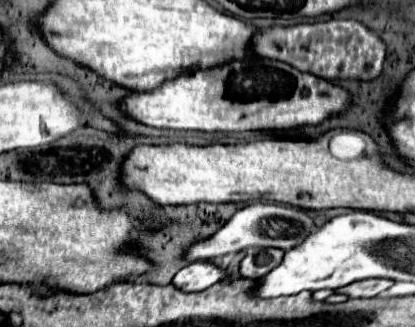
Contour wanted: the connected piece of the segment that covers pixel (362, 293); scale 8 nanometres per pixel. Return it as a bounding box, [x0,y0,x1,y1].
[338,280,394,298]

